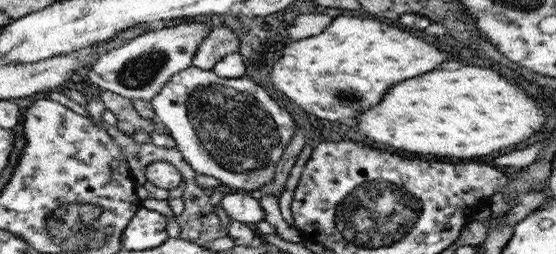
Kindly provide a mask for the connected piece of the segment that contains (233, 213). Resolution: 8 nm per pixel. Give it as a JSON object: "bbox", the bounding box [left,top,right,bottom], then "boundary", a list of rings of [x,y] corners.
{"bbox":[219,191,264,226],"boundary":[[[230,191],[224,194],[219,201],[229,219],[235,219],[249,226],[262,221],[264,214],[258,203],[256,194],[242,191]]]}

